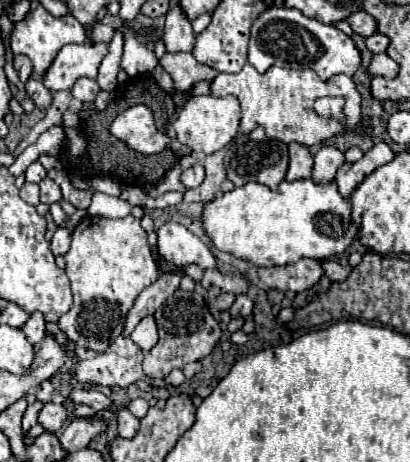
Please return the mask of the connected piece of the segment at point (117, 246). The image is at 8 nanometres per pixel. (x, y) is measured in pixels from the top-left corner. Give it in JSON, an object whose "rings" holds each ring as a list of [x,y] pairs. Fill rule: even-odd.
{"rings":[[[86,215],[72,231],[72,245],[64,259],[74,303],[72,309],[58,319],[58,327],[68,341],[74,343],[76,351],[90,349],[104,353],[106,345],[122,335],[126,315],[138,293],[158,279],[158,267],[146,243],[146,231],[140,227],[140,219],[132,215],[122,219]]]}

